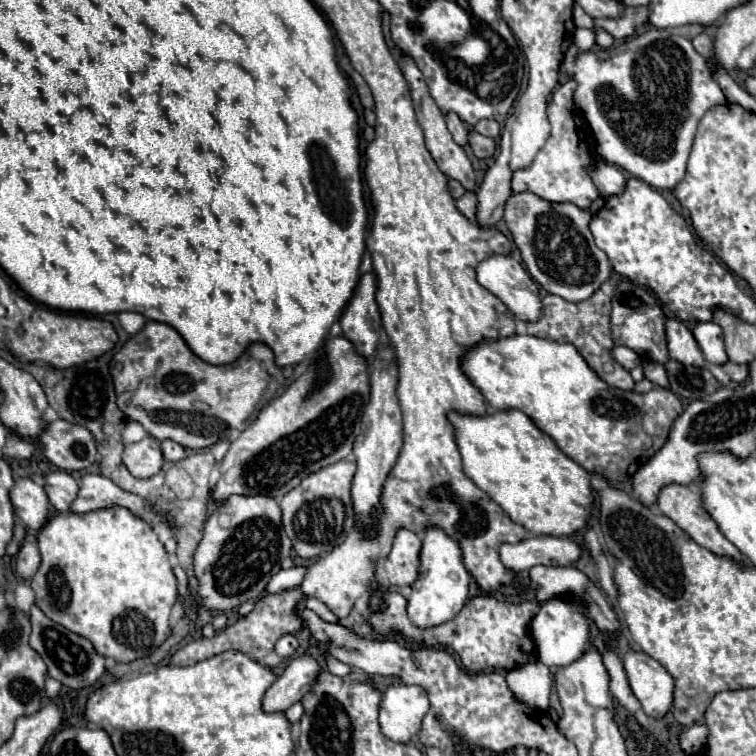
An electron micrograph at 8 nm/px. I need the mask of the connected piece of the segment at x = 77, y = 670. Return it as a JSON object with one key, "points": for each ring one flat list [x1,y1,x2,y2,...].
{"points":[[36,604,30,608,30,624,32,624,30,646,40,654,40,658,48,666,50,678,58,680,60,684,64,684,68,688,78,690,78,688,92,686,104,674,104,658,96,654,92,644,86,638,52,622]]}

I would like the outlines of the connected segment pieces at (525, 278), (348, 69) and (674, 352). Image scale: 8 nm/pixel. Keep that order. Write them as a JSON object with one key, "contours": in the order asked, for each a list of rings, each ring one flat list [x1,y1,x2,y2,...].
{"contours":[[[492,256,484,262,478,264,476,268,476,280,480,286,488,288,496,298,500,298,506,308,512,312,514,320,520,320,520,322,528,322,528,320,540,320,540,288,538,284,534,284,532,276,528,276,528,272,524,270,524,266,510,258,510,256]],[[344,58,344,62,342,62,342,66,344,66,344,72,352,78,352,82,354,82,354,86,356,86,356,92,358,92,358,96,360,96,360,102,362,102,362,106,366,106,366,110,374,110,374,100,372,100,372,92,370,92,370,88,368,88,368,84,364,82,364,78,348,64,348,60]],[[668,318,666,336,668,336,668,352,672,360,682,362,684,366,692,365,698,368,708,366,698,342,694,340,694,334,680,320]]]}

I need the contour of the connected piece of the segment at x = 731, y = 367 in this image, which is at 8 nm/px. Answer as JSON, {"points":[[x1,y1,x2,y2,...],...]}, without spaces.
{"points":[[726,362,726,364,722,364,720,366,728,376,730,376,730,380,732,382,736,382,736,384,742,384,746,378,748,378,748,372,750,372,750,368,748,368,748,364,734,364,734,362]]}

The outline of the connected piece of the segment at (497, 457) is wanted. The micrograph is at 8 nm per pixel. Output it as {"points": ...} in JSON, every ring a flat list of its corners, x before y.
{"points":[[490,410,480,418,452,412,448,420,456,428,464,472,510,516,512,522,536,536,570,536,586,526,590,516,586,504,594,504,590,474,560,452,556,442,540,432,524,412]]}

